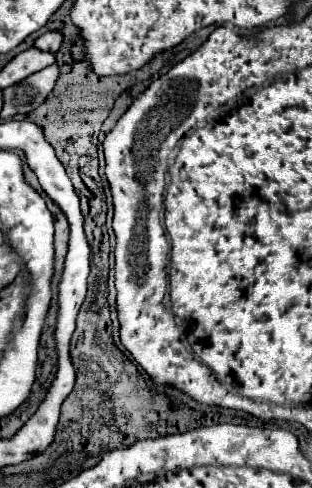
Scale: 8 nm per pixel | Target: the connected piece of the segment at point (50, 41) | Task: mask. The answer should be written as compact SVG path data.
M47 31L47 33L43 33L43 35L35 41L35 45L37 45L39 49L43 49L43 51L53 51L53 53L59 51L61 43L63 43L63 35L61 35L59 31Z

